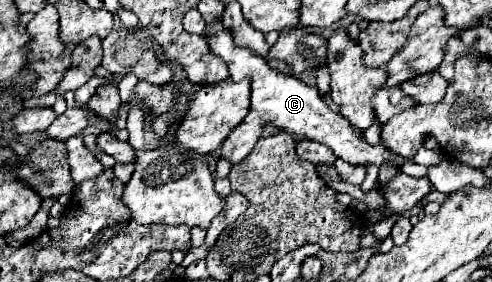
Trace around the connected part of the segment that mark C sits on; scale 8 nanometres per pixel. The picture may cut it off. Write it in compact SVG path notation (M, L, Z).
M223 20L211 22L205 26L203 36L209 40L213 54L221 56L229 68L229 78L231 80L243 80L243 76L253 78L253 90L251 90L251 118L261 118L261 120L269 120L273 126L277 126L279 130L285 130L289 134L297 134L299 138L311 138L317 142L327 144L337 158L349 162L349 164L359 164L359 166L383 166L383 164L393 164L397 168L403 166L403 158L393 154L391 150L387 150L383 144L379 146L371 146L361 134L357 134L353 130L353 126L349 124L347 118L343 118L341 114L333 112L327 102L319 96L319 90L315 86L307 86L305 82L301 84L297 78L281 74L277 70L271 70L267 60L261 58L259 54L255 54L249 48L237 46L233 40L233 30L227 28L223 24Z

